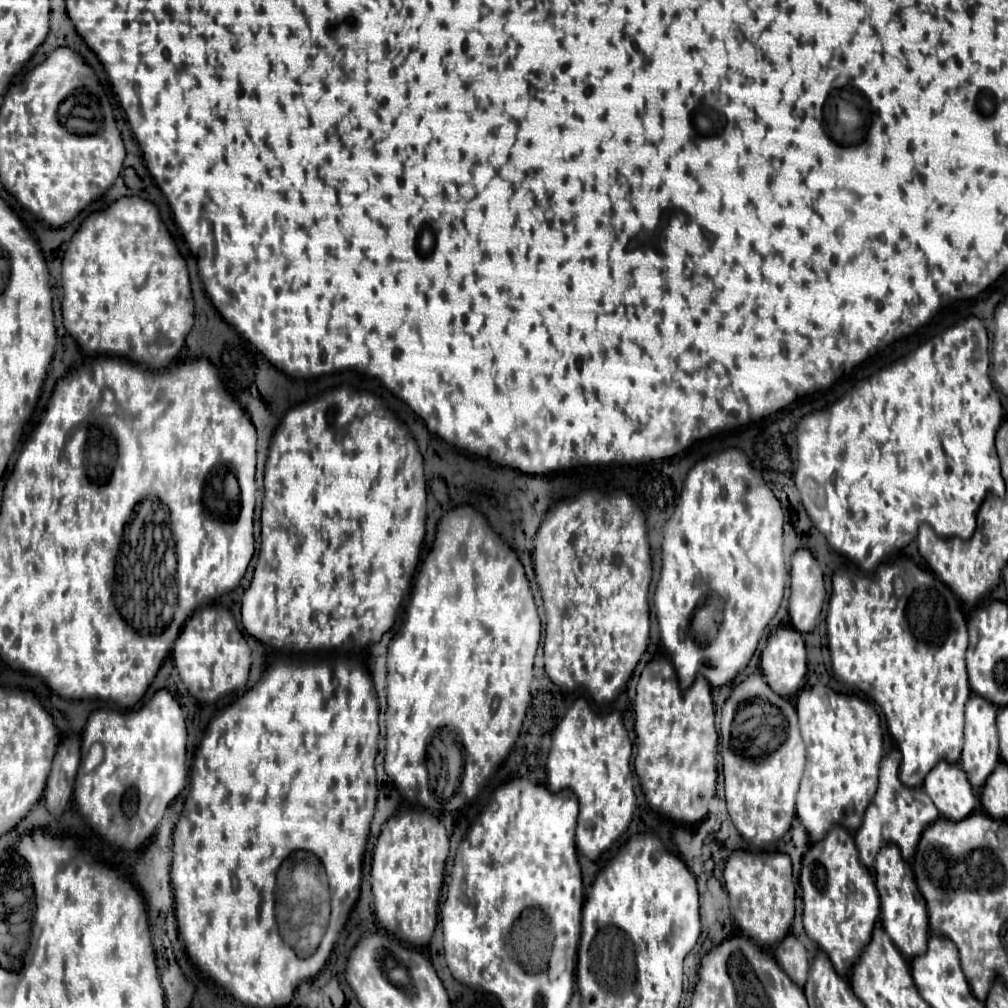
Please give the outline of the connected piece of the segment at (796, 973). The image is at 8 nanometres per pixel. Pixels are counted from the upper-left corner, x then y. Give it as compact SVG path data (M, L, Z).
M788 933L774 949L774 959L778 961L778 965L788 973L788 977L804 987L806 985L806 977L808 977L808 955L806 955L806 947L792 935Z

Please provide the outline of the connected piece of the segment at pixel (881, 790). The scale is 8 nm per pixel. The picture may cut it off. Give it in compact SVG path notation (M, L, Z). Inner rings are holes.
M892 749L880 761L880 783L878 783L878 791L874 795L874 803L882 813L884 839L890 843L896 843L902 851L902 857L910 859L916 851L916 845L920 841L922 831L938 819L938 809L934 809L934 803L930 801L930 797L926 797L924 787L906 787L900 781L900 777L898 777L898 763L900 763L898 757L900 755L898 753L900 753L898 749Z

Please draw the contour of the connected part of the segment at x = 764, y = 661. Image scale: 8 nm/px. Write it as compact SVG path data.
M788 625L778 627L768 637L760 657L760 667L768 685L778 695L796 695L806 677L806 647L802 633Z

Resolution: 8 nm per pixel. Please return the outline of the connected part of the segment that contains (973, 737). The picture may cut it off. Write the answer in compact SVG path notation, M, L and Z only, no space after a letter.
M970 695L966 703L966 727L964 727L964 751L962 751L962 767L968 775L968 781L972 783L974 789L980 789L986 781L986 777L994 771L996 763L1000 761L1000 751L998 751L998 729L996 729L996 713L994 705L990 701L982 701L982 697Z

